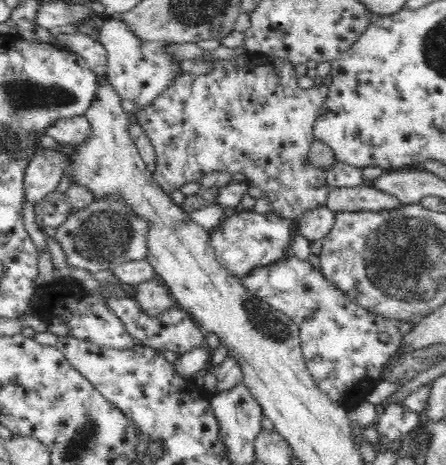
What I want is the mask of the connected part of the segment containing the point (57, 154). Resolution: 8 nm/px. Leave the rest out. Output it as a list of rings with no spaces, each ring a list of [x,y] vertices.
[[[45,148],[31,159],[24,170],[25,201],[36,205],[57,189],[64,171],[64,154],[57,149]]]

